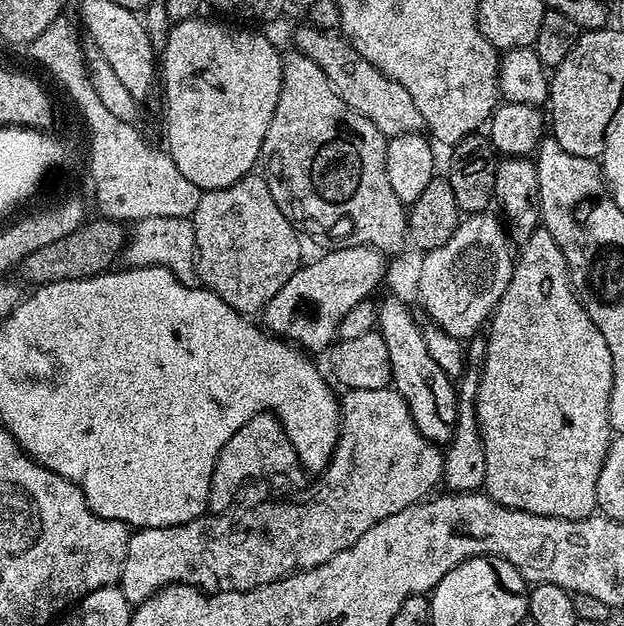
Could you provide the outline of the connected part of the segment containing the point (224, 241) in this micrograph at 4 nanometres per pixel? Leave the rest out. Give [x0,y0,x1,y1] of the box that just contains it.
[192,174,303,314]

